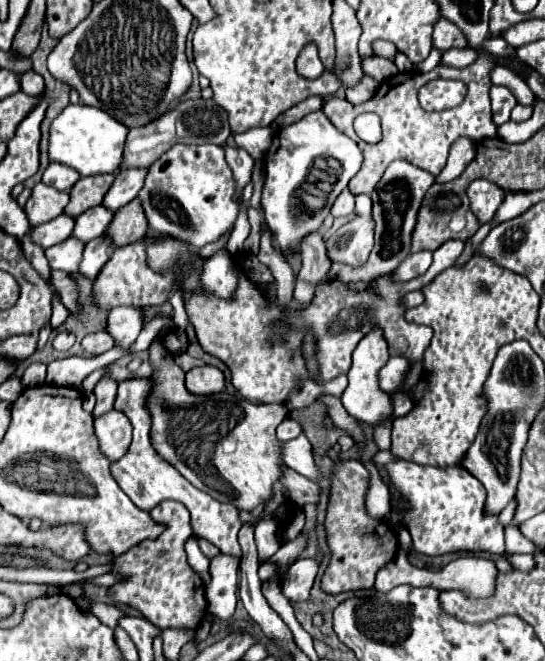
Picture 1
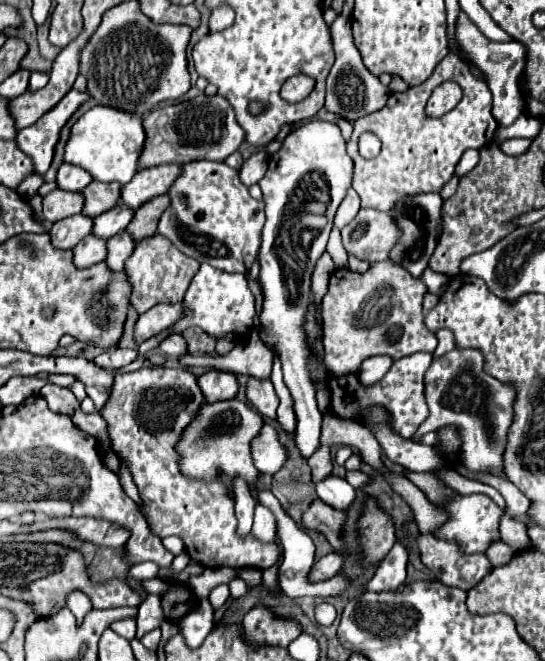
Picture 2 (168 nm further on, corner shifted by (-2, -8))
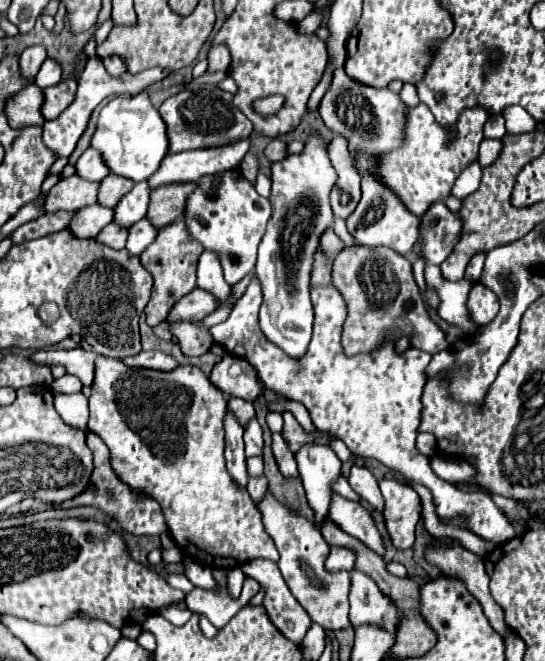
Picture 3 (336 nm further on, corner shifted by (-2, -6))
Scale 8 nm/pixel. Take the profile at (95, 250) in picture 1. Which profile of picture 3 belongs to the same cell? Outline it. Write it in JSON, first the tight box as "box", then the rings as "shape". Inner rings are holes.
{"box":[125,221,157,255],"shape":[[[137,221],[135,225],[129,227],[129,237],[125,243],[125,249],[129,251],[129,255],[141,255],[143,249],[157,237],[157,229],[147,221]]]}

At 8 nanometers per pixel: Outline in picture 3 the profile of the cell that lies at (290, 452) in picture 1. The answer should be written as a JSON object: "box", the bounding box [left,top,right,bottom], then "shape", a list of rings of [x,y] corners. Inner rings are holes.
{"box":[329,493,385,555],"shape":[[[333,493],[331,507],[329,507],[329,519],[341,525],[345,533],[357,537],[359,541],[363,541],[367,547],[371,547],[379,555],[385,553],[379,531],[373,525],[373,517],[359,501],[351,501],[339,493]]]}

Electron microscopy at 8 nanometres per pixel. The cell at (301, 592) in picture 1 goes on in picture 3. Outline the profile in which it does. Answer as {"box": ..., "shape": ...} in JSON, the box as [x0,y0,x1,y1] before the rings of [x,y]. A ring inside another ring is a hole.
{"box":[325,547,355,573],"shape":[[[331,547],[329,557],[325,561],[325,569],[329,573],[337,573],[337,571],[351,571],[355,565],[355,553],[351,549],[345,547]]]}

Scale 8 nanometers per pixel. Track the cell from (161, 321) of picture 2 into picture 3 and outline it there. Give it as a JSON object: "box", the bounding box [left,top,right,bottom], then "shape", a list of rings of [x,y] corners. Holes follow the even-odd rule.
{"box":[167,289,217,323],"shape":[[[193,289],[191,293],[181,297],[171,307],[171,311],[167,315],[167,323],[201,321],[205,315],[215,311],[215,307],[217,307],[217,303],[215,303],[215,297],[211,297],[211,293],[207,293],[203,289]]]}

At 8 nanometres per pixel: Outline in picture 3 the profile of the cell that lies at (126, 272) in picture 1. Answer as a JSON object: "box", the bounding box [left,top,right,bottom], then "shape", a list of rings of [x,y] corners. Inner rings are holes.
{"box":[139,221,203,325],"shape":[[[173,221],[171,225],[159,229],[159,235],[155,237],[155,241],[139,255],[143,267],[153,275],[153,289],[151,289],[151,299],[145,307],[145,315],[147,315],[147,325],[157,325],[161,321],[165,321],[171,305],[187,295],[191,289],[195,289],[195,267],[197,267],[197,259],[201,255],[203,247],[197,241],[191,241],[191,237],[187,237],[187,229],[183,225],[183,221]]]}

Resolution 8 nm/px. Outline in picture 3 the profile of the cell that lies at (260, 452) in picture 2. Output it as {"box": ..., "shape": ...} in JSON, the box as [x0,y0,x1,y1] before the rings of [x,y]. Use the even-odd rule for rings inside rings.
{"box":[245,419,263,457],"shape":[[[251,419],[251,425],[245,429],[245,453],[247,457],[263,455],[263,429],[257,419]]]}

